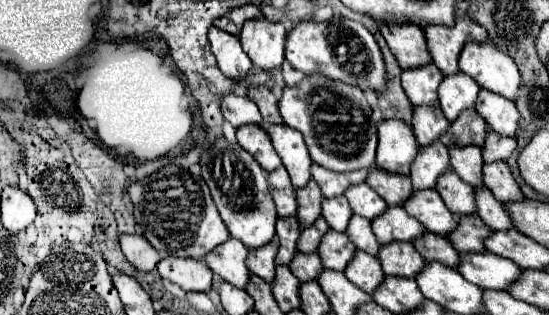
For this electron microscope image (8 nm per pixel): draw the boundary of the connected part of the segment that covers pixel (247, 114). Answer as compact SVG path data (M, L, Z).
M234 93L224 95L222 113L224 113L224 119L230 121L236 129L240 125L248 125L248 123L264 125L262 117L260 117L260 111L256 109L256 103L250 101L248 97L238 97Z

